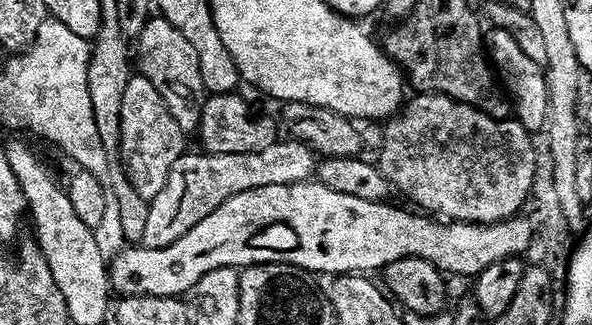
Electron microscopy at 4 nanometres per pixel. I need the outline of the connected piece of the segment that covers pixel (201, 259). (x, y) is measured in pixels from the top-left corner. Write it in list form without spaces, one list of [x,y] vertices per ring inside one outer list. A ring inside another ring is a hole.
[[[316,181],[240,191],[223,205],[219,205],[219,209],[212,211],[206,219],[199,221],[195,229],[191,229],[183,237],[179,237],[179,241],[164,247],[162,251],[144,245],[122,247],[117,255],[108,260],[109,285],[126,300],[143,295],[185,297],[207,273],[224,267],[244,269],[260,263],[290,263],[292,267],[306,273],[338,277],[347,274],[365,275],[377,269],[381,271],[395,261],[405,259],[431,261],[440,268],[442,274],[473,279],[501,260],[526,254],[532,241],[532,229],[525,217],[514,217],[505,219],[503,223],[492,224],[455,223],[409,211],[383,201],[364,201],[363,198],[335,193]]]

